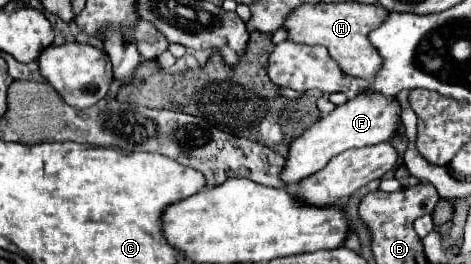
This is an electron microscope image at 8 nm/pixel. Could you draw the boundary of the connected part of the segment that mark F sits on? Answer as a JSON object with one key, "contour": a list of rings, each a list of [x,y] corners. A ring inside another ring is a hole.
{"contour":[[[370,94],[370,96],[356,96],[348,100],[342,106],[336,106],[330,114],[322,116],[318,122],[314,122],[302,136],[298,136],[288,150],[286,164],[282,168],[282,180],[286,186],[298,184],[300,180],[308,178],[310,174],[322,170],[330,158],[336,154],[350,150],[350,148],[362,148],[362,146],[372,146],[380,142],[388,142],[398,126],[400,118],[400,104],[392,96],[382,96],[382,94]]]}

